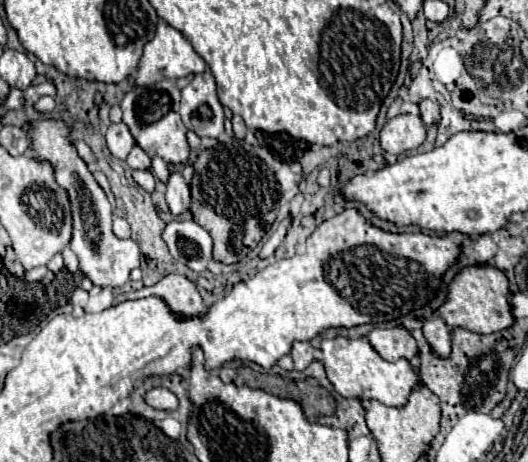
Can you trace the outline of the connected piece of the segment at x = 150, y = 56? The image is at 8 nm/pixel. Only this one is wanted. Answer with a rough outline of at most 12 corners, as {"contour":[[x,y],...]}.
{"contour":[[160,20],[144,46],[136,84],[202,74],[208,64]]}

